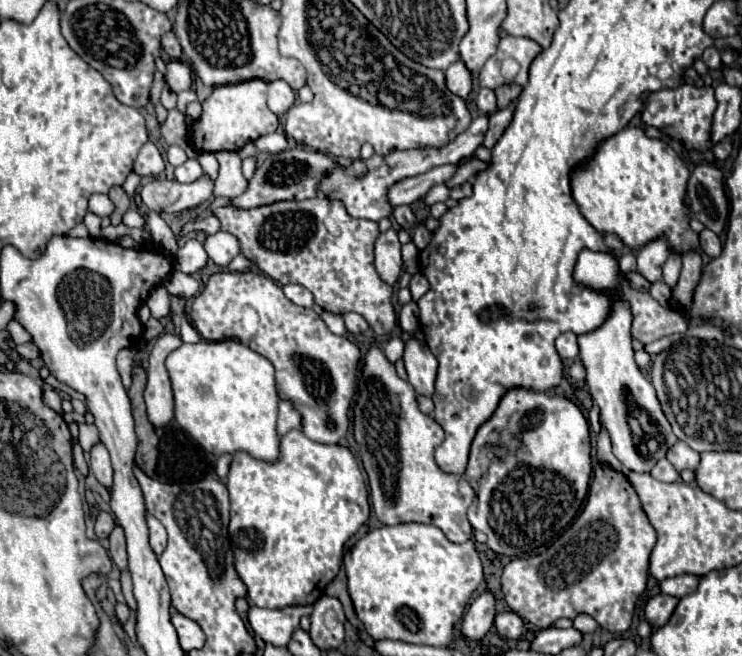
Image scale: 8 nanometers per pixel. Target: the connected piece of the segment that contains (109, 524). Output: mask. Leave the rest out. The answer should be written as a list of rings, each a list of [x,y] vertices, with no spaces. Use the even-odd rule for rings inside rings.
[[[99,511],[97,519],[95,519],[95,535],[99,539],[107,539],[109,533],[113,531],[113,527],[115,527],[113,515],[111,513],[105,513],[105,511]]]

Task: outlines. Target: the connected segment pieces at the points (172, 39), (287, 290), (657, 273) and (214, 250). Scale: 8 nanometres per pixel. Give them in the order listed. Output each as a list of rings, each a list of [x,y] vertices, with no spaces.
[[[165,33],[161,37],[161,47],[163,47],[163,51],[169,59],[179,59],[181,57],[181,45],[179,45],[179,41],[173,33]]]
[[[285,285],[283,287],[283,293],[287,299],[291,299],[295,305],[301,305],[301,307],[313,307],[313,295],[303,287],[303,285]]]
[[[655,239],[651,243],[647,243],[639,253],[637,253],[637,271],[649,281],[661,281],[661,271],[663,271],[663,263],[669,257],[669,249],[667,243],[663,239]]]
[[[217,231],[215,235],[207,235],[203,247],[205,247],[209,259],[213,259],[221,267],[227,267],[229,261],[235,255],[239,255],[239,241],[225,231]]]

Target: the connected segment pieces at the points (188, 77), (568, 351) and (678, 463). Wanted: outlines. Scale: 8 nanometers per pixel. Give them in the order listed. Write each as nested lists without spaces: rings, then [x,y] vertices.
[[[169,61],[167,63],[165,81],[167,81],[167,85],[175,93],[181,93],[181,91],[187,91],[193,85],[193,73],[191,73],[191,69],[185,63],[181,63],[181,61]]]
[[[563,333],[555,339],[555,347],[561,355],[561,359],[577,359],[579,355],[579,345],[577,345],[577,335],[575,333]]]
[[[677,441],[677,443],[667,451],[667,459],[675,465],[677,471],[683,471],[683,469],[695,471],[695,469],[697,469],[697,463],[699,463],[699,453],[693,451],[689,445]]]

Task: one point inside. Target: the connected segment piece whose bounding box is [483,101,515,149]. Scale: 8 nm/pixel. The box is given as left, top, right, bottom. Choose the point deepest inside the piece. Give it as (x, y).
(499, 120)

